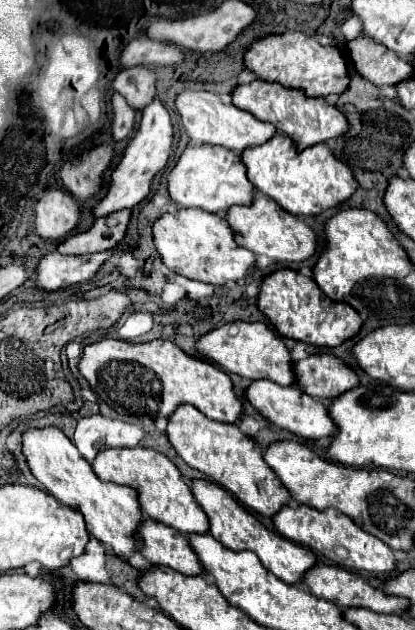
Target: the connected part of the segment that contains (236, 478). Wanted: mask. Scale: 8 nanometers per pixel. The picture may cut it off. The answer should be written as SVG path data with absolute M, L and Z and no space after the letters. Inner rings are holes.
M181 404L181 408L177 408L173 416L169 416L167 436L177 454L191 468L203 472L207 478L227 488L235 498L239 498L239 502L243 502L251 510L263 516L273 516L275 512L279 512L281 506L289 502L291 496L287 488L281 484L277 474L265 464L261 450L235 424L213 422L191 404Z

